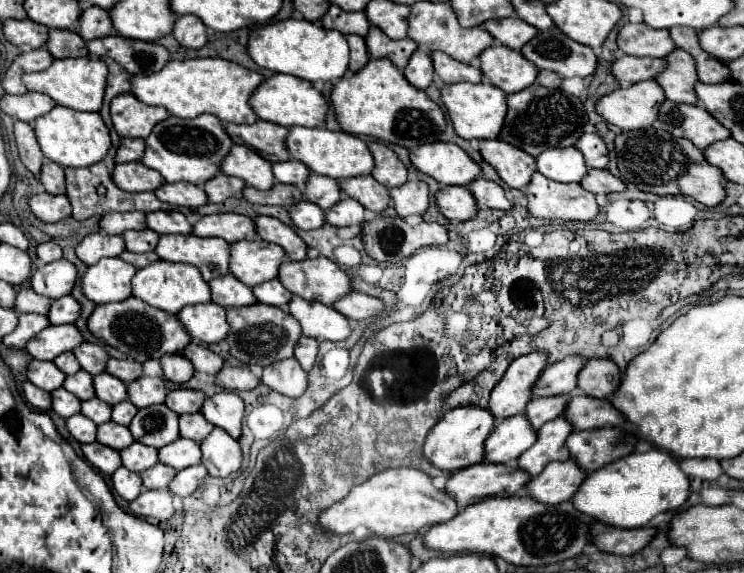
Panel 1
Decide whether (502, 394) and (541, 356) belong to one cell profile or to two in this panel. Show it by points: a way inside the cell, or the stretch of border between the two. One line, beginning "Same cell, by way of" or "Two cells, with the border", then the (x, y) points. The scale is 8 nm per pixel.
Same cell, by way of (518, 384)

